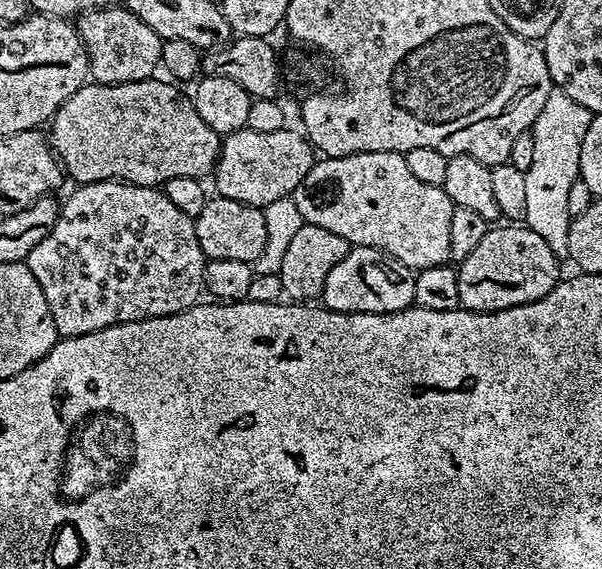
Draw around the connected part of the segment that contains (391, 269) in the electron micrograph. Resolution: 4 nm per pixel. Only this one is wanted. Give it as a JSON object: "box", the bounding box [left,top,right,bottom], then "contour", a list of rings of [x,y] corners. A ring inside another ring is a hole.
{"box":[322,246,416,316],"contour":[[[357,246],[349,249],[346,260],[337,264],[330,276],[326,276],[326,288],[322,302],[337,316],[359,316],[361,314],[400,314],[416,301],[414,284],[416,274],[397,258],[375,250],[373,246]]]}

